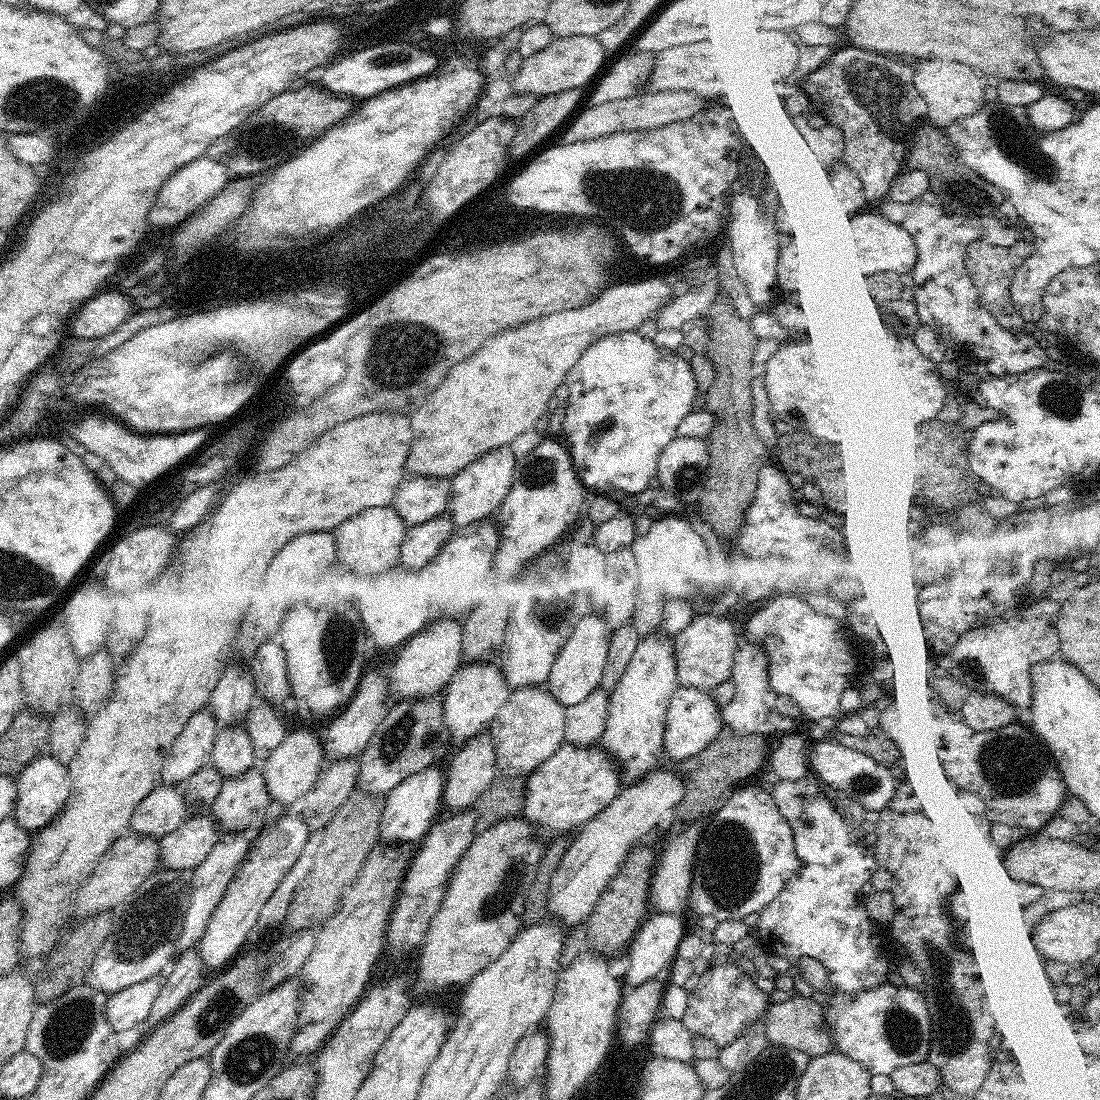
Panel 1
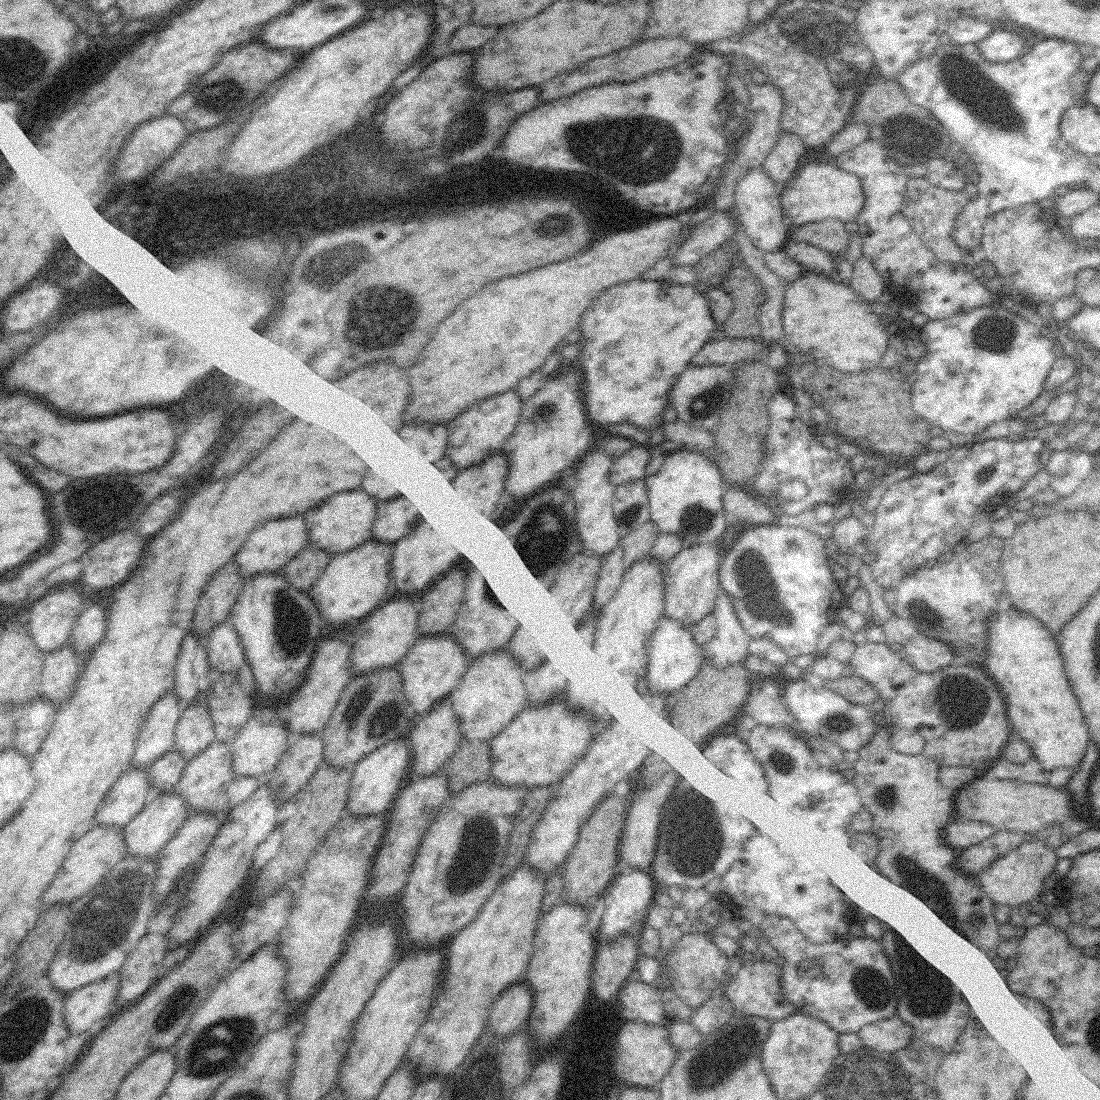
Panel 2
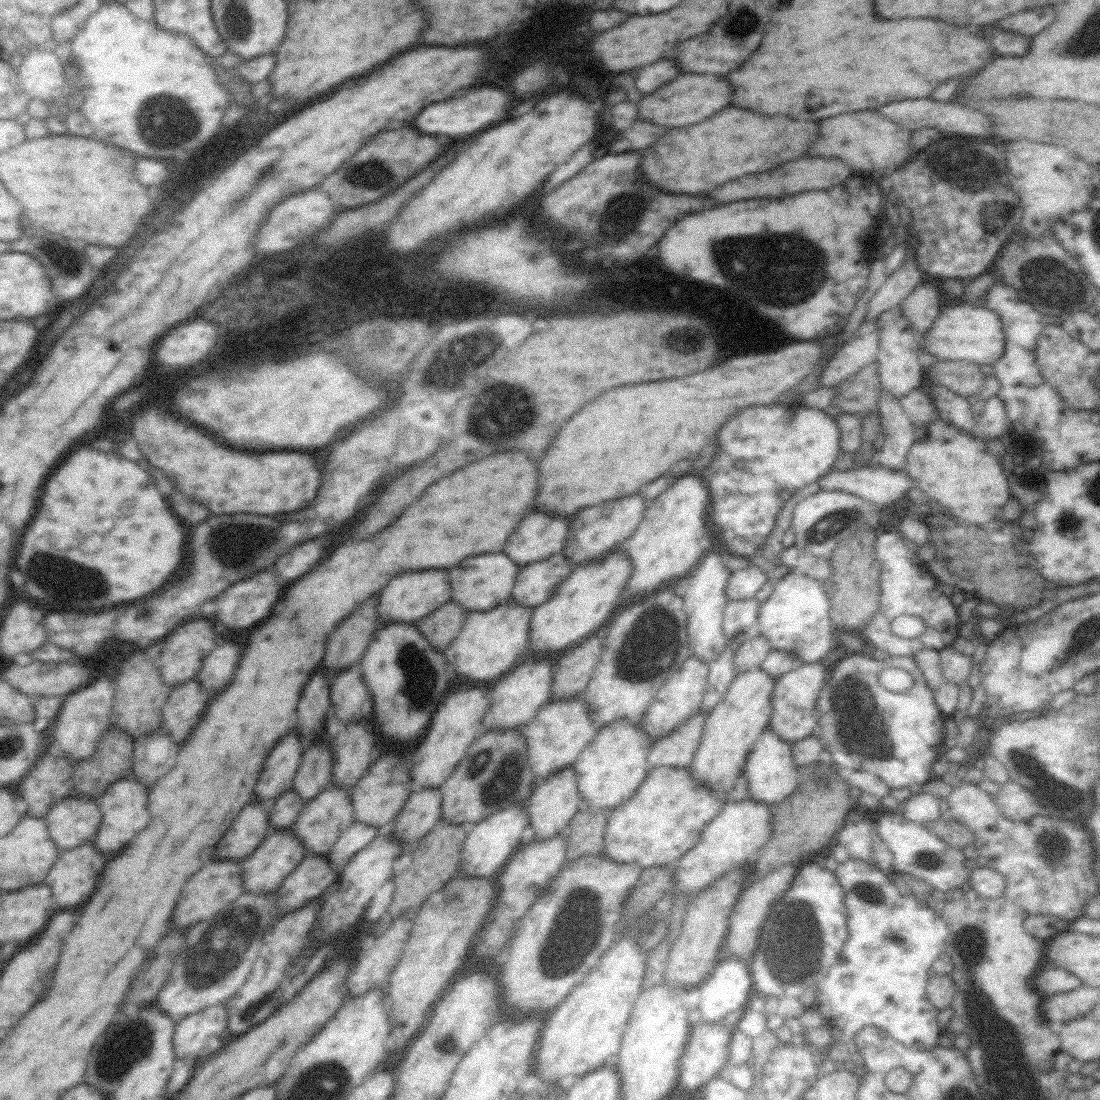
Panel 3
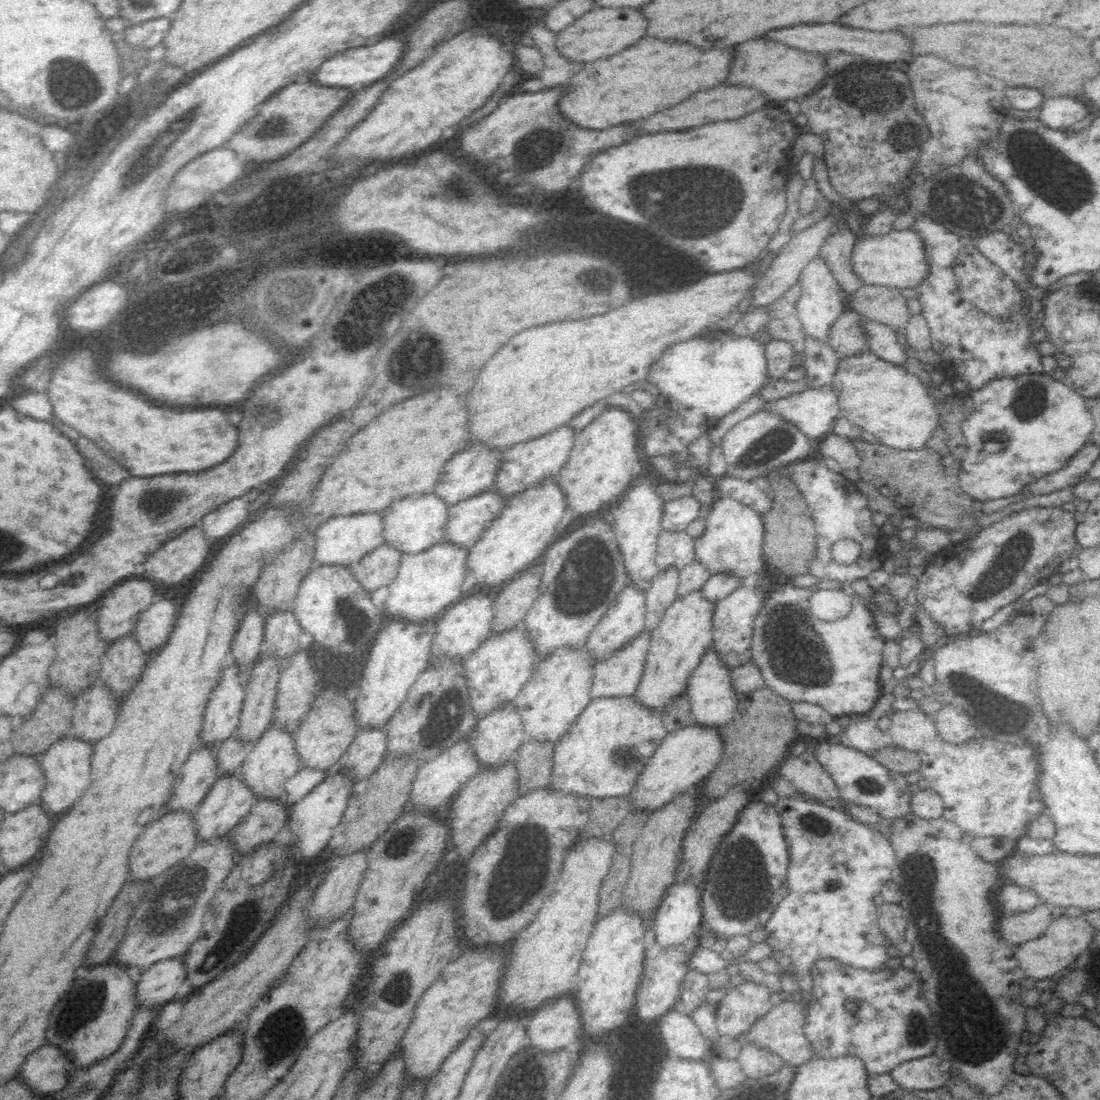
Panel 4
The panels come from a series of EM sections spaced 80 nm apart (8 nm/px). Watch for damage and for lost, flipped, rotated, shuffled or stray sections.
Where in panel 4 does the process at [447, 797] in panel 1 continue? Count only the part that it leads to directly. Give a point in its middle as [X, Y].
[500, 735]

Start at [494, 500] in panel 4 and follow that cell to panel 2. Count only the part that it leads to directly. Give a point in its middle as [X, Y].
[394, 520]

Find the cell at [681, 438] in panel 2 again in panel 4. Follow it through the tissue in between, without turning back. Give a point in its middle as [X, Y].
[750, 493]

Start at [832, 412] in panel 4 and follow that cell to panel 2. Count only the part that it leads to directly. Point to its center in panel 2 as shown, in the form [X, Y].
[722, 352]

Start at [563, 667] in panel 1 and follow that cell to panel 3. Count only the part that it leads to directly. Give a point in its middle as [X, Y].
[682, 696]

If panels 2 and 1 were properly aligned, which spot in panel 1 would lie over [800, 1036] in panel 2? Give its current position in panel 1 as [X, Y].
[829, 1077]

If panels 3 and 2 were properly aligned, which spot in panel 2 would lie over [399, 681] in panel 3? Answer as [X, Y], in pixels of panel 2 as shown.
[272, 620]

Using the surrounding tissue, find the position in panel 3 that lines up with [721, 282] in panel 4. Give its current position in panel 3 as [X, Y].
[804, 350]

